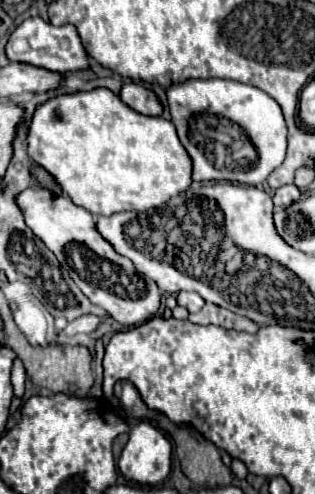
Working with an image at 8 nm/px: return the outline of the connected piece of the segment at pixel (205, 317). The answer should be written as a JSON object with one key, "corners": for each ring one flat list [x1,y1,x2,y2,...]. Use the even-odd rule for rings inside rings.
{"corners":[[205,304,199,312,189,314,189,322,193,324,215,324,215,326,225,326,233,330,243,330,243,332,257,332,259,324,253,320,239,316,227,308,221,308,217,304]]}

